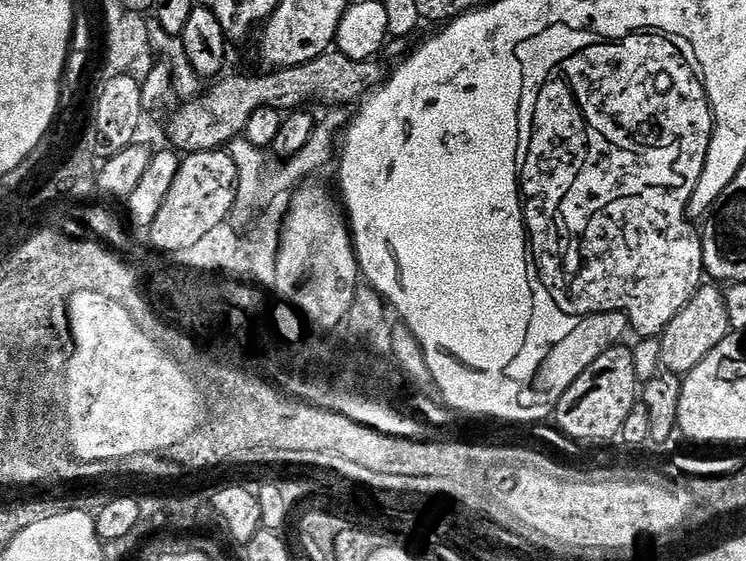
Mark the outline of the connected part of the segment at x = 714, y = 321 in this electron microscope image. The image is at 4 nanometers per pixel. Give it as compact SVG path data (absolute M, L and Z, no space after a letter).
M702 286L686 302L686 306L660 333L662 368L665 373L681 378L692 372L704 358L730 335L724 292L721 289Z

